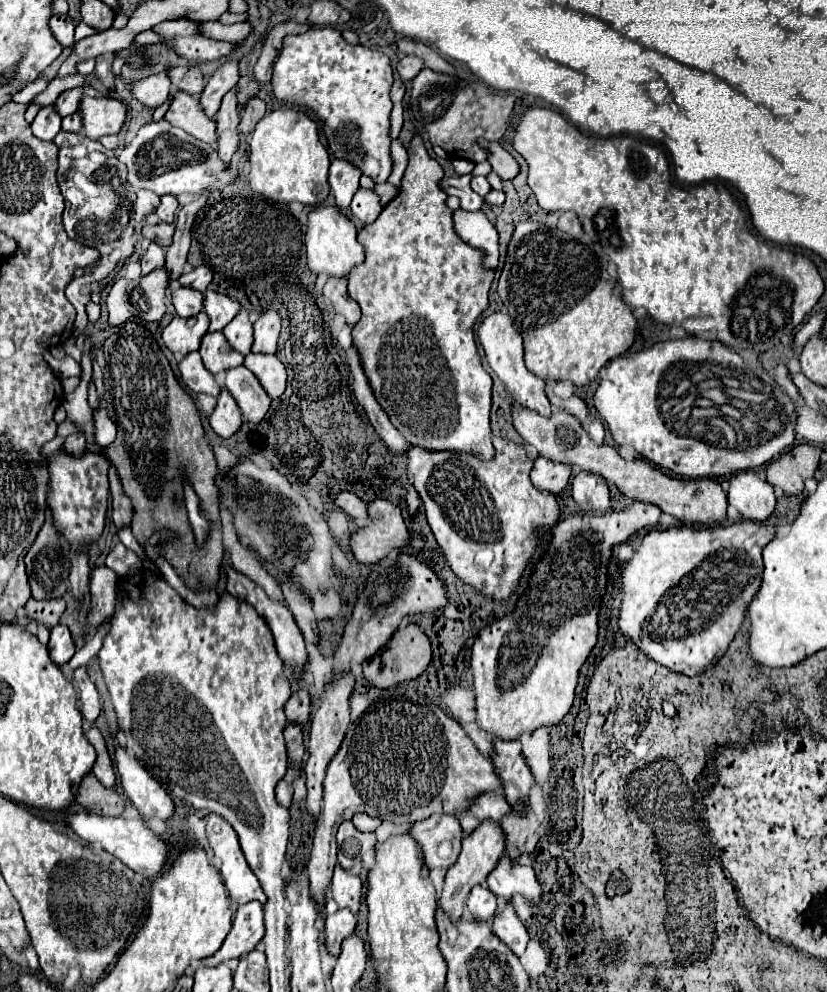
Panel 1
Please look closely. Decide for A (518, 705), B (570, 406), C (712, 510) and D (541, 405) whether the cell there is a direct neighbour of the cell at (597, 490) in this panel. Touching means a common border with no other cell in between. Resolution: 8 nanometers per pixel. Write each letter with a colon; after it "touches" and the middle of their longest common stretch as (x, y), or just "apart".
A: touches (597, 512)
B: apart
C: touches (598, 474)
D: apart

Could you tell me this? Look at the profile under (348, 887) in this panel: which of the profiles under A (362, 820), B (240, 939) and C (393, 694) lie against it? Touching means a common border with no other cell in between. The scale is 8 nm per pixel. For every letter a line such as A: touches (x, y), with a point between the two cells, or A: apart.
A: apart
B: apart
C: touches (332, 874)

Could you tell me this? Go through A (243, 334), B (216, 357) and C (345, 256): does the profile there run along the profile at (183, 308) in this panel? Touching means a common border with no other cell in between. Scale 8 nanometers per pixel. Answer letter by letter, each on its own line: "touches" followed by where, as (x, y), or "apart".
A: apart
B: apart
C: apart

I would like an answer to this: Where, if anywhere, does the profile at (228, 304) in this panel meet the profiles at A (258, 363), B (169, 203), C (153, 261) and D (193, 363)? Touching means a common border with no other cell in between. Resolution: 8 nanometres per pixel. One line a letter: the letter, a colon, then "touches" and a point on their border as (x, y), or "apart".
A: apart
B: apart
C: apart
D: apart

